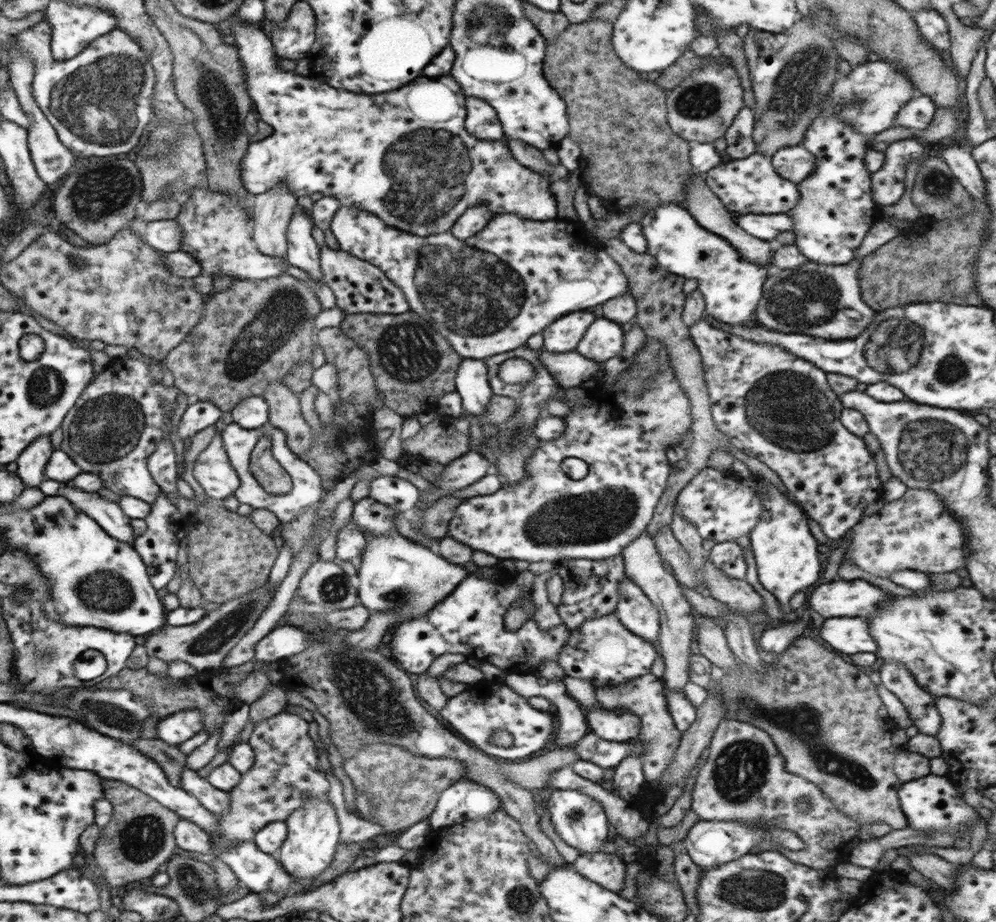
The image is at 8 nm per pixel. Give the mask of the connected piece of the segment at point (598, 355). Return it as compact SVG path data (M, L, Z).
M605 317L598 318L584 338L580 340L576 352L596 362L605 362L618 356L624 346L624 331L622 326Z

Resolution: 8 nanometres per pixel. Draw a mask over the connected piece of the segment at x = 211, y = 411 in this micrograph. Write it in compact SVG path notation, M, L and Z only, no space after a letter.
M191 401L178 424L178 436L191 438L207 426L212 426L220 418L222 411L208 401Z

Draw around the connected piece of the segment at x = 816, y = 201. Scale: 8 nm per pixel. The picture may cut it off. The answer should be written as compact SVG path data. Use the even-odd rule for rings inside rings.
M819 115L805 132L800 144L816 157L814 171L810 177L796 184L800 201L788 213L788 216L793 222L792 232L795 234L795 246L808 261L826 265L849 263L857 253L870 226L881 218L881 207L872 201L872 173L866 170L866 160L863 160L865 152L869 150L867 145L869 139L869 136L856 132L853 126L846 124L837 116L826 118Z

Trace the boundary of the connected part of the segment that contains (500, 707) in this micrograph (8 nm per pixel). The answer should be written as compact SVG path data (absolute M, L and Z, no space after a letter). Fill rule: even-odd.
M484 679L470 685L462 694L450 698L440 710L440 716L466 740L470 740L476 749L498 760L509 762L515 758L530 758L536 750L550 747L555 731L554 718L548 711L534 709L524 696L516 694L505 683L485 683ZM500 730L506 730L512 735L513 741L510 746L501 747L491 741L492 735Z

